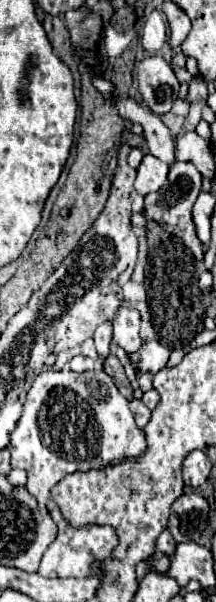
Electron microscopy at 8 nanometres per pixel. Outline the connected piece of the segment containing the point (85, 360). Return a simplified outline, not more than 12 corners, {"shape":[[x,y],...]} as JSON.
{"shape":[[76,355],[70,369],[76,373],[94,369],[90,357]]}

